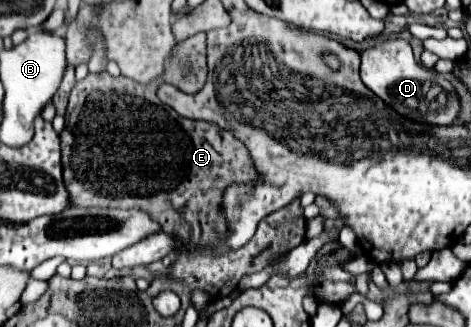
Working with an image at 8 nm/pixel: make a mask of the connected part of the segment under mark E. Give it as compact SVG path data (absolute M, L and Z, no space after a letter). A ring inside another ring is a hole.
M198 33L198 35L190 37L190 39L186 39L184 43L180 43L180 45L176 47L176 51L172 53L172 57L166 59L166 71L164 71L164 75L162 75L160 79L148 83L148 85L140 85L140 83L136 83L136 81L132 81L132 79L126 79L126 77L110 77L106 71L100 73L100 75L88 75L84 81L76 83L76 87L74 87L72 93L70 93L68 111L66 111L66 117L64 117L64 119L66 119L66 127L64 127L62 135L60 135L60 141L62 141L62 167L64 167L64 183L66 183L66 189L68 189L70 199L74 201L76 207L118 207L118 209L136 207L136 209L148 211L148 213L162 225L162 229L168 231L168 233L172 235L172 239L176 241L176 251L178 251L180 255L178 255L178 259L174 261L174 265L202 265L202 279L220 279L220 297L228 297L228 295L232 295L234 289L238 287L240 277L242 277L244 273L250 273L250 271L252 271L252 263L254 263L254 259L256 259L260 253L266 253L266 259L270 259L270 257L276 257L276 255L280 255L280 253L286 253L286 249L294 249L296 245L300 245L300 243L304 241L304 235L306 235L306 217L304 217L304 209L302 209L302 205L300 205L300 195L298 195L294 201L290 201L290 205L286 205L286 207L282 207L282 209L270 213L270 215L258 225L258 231L254 233L254 237L252 237L246 245L242 245L240 249L234 249L234 251L226 251L226 253L222 253L222 255L216 255L216 253L214 253L214 245L222 245L222 243L226 241L226 235L228 235L228 221L226 221L224 211L222 211L222 197L224 197L226 187L230 187L232 183L254 183L254 181L260 179L260 173L258 173L258 169L254 167L254 161L252 161L250 151L246 149L246 145L242 145L242 141L238 141L230 131L220 129L218 125L214 125L214 123L210 123L210 121L184 119L184 117L180 117L172 107L164 105L164 103L158 99L158 95L156 95L156 89L158 89L158 85L162 85L162 83L170 83L170 85L174 85L176 89L180 89L180 91L184 91L184 93L198 93L198 91L202 89L202 85L206 83L206 77L208 77L208 67L206 67L206 35L204 35L204 33ZM180 59L186 59L186 61L192 63L192 69L194 69L194 71L190 73L188 79L184 79L184 77L180 75L180 71L178 71ZM220 221L226 221L226 231L218 235L218 233L212 231L212 225L220 225Z

